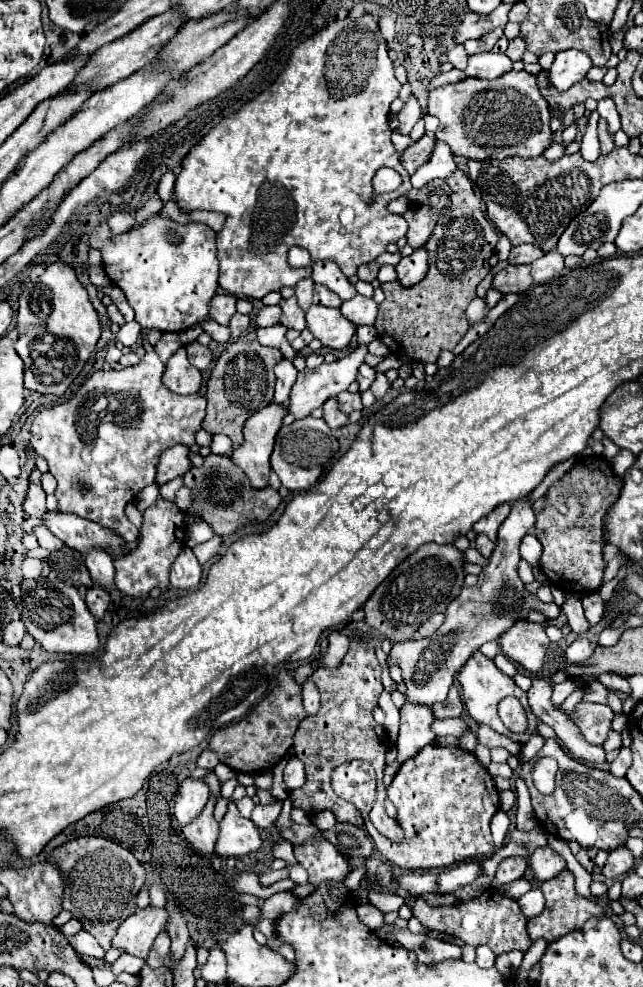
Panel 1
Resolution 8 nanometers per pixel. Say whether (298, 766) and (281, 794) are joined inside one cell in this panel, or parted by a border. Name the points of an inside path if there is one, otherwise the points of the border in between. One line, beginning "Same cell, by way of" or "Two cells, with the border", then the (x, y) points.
Two cells, with the border (288, 757), (288, 763), (286, 763), (286, 767), (284, 767), (284, 783), (290, 791)

